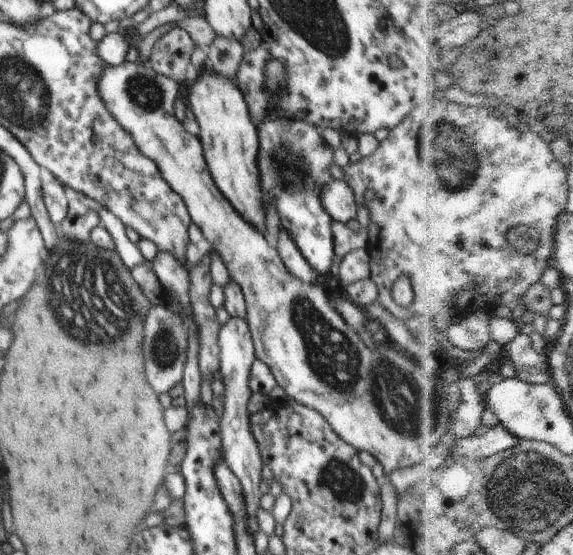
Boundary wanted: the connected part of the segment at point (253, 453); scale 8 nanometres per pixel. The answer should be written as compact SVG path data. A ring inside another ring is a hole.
M230 317L225 324L221 325L221 330L218 336L219 350L220 350L220 367L218 375L221 376L224 384L224 412L220 418L221 440L223 442L223 455L224 461L231 469L231 472L239 478L241 486L243 486L243 500L245 504L245 512L249 516L247 526L249 532L255 534L260 530L257 524L257 517L255 512L260 506L260 496L262 495L259 490L261 484L261 470L263 470L263 462L259 452L257 440L253 436L251 430L250 418L251 413L247 408L249 400L251 400L251 388L249 388L249 378L251 378L251 366L255 362L255 348L253 338L251 336L248 322L243 318Z

